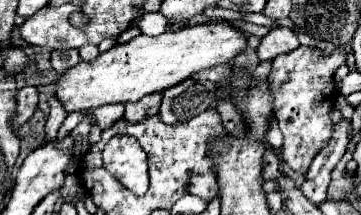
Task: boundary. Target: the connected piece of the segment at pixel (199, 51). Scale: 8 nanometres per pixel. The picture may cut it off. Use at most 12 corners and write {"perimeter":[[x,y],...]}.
{"perimeter":[[231,24],[137,36],[55,78],[65,112],[137,102],[231,62]]}

